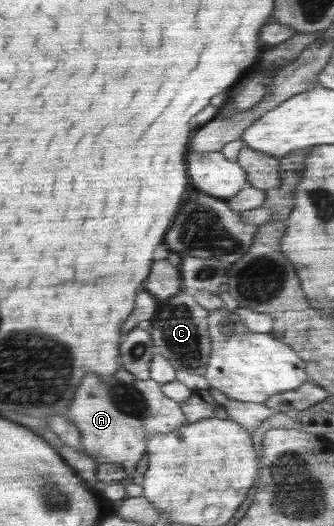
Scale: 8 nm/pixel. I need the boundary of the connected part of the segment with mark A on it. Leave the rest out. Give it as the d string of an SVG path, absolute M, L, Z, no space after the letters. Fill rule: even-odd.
M124 367L110 378L100 380L98 374L88 372L76 388L74 400L65 416L77 426L82 451L93 456L97 464L119 463L128 476L132 476L137 463L147 450L146 441L156 434L169 434L188 422L180 403L166 396L160 383L152 379L139 379Z

